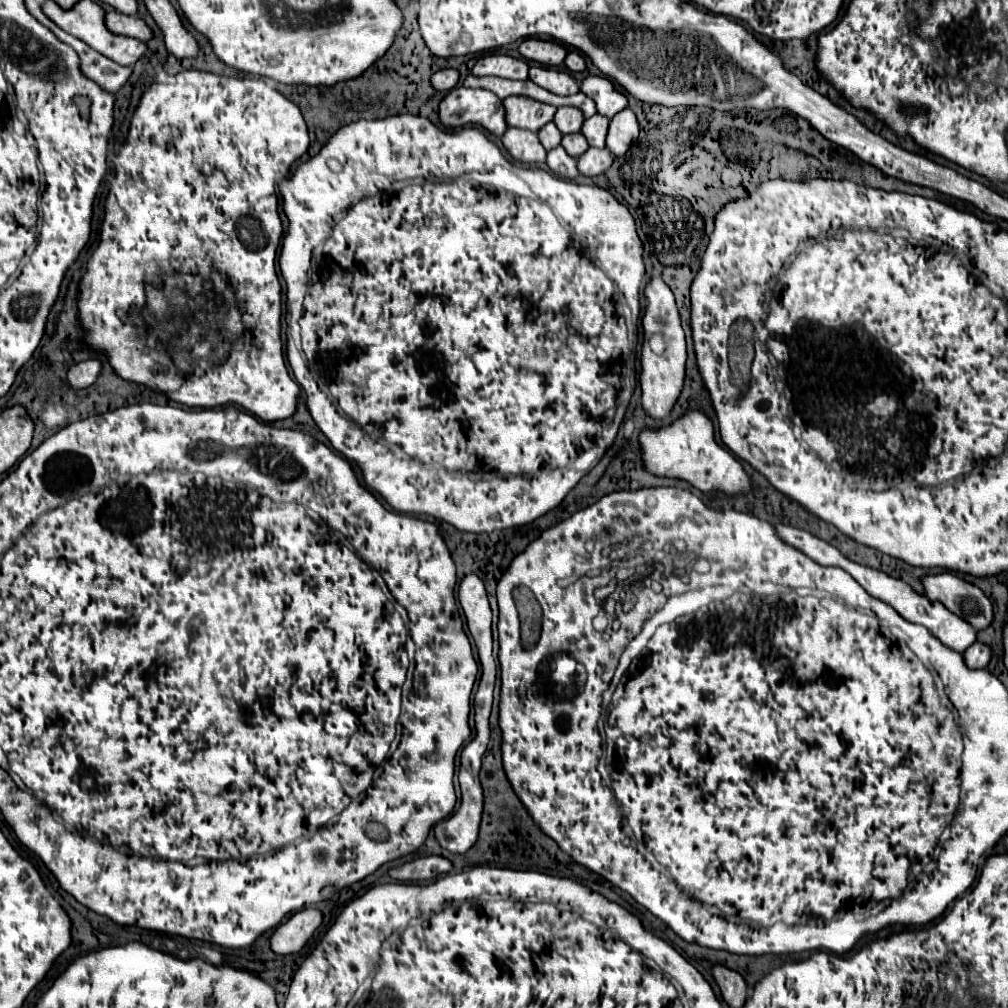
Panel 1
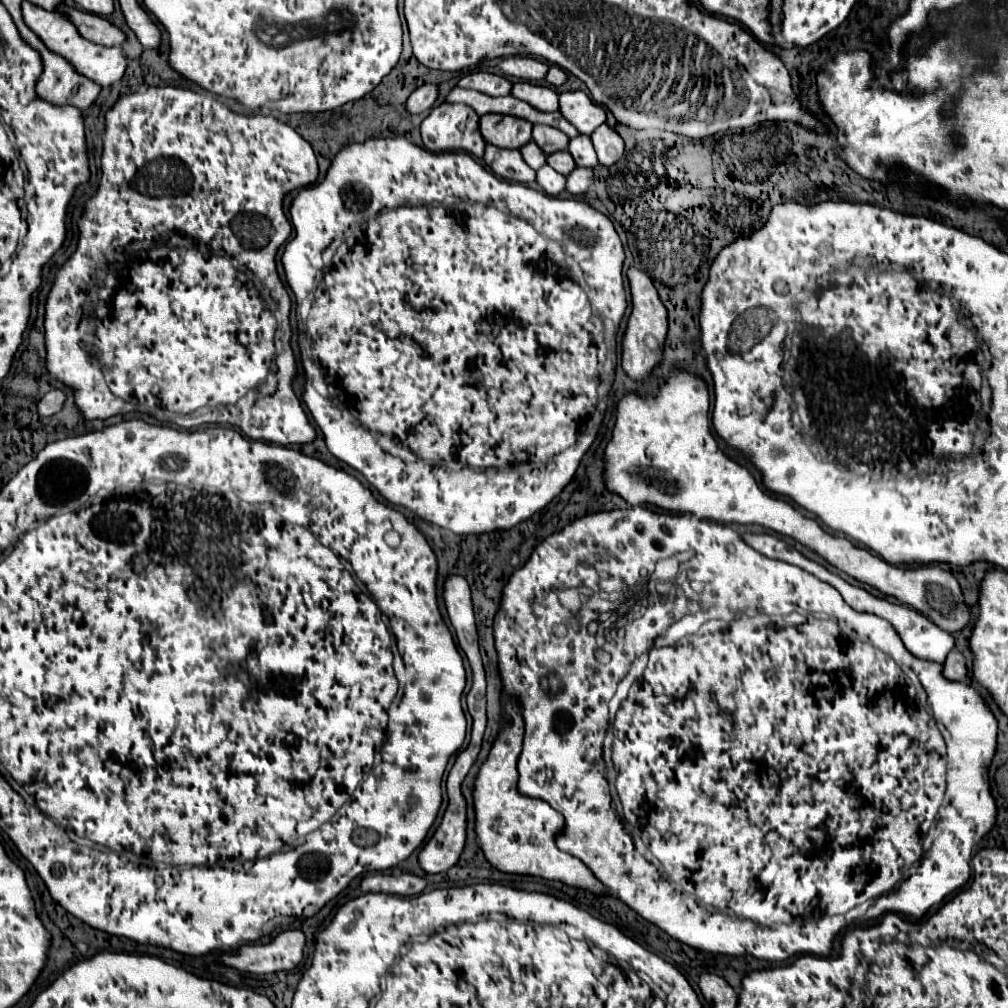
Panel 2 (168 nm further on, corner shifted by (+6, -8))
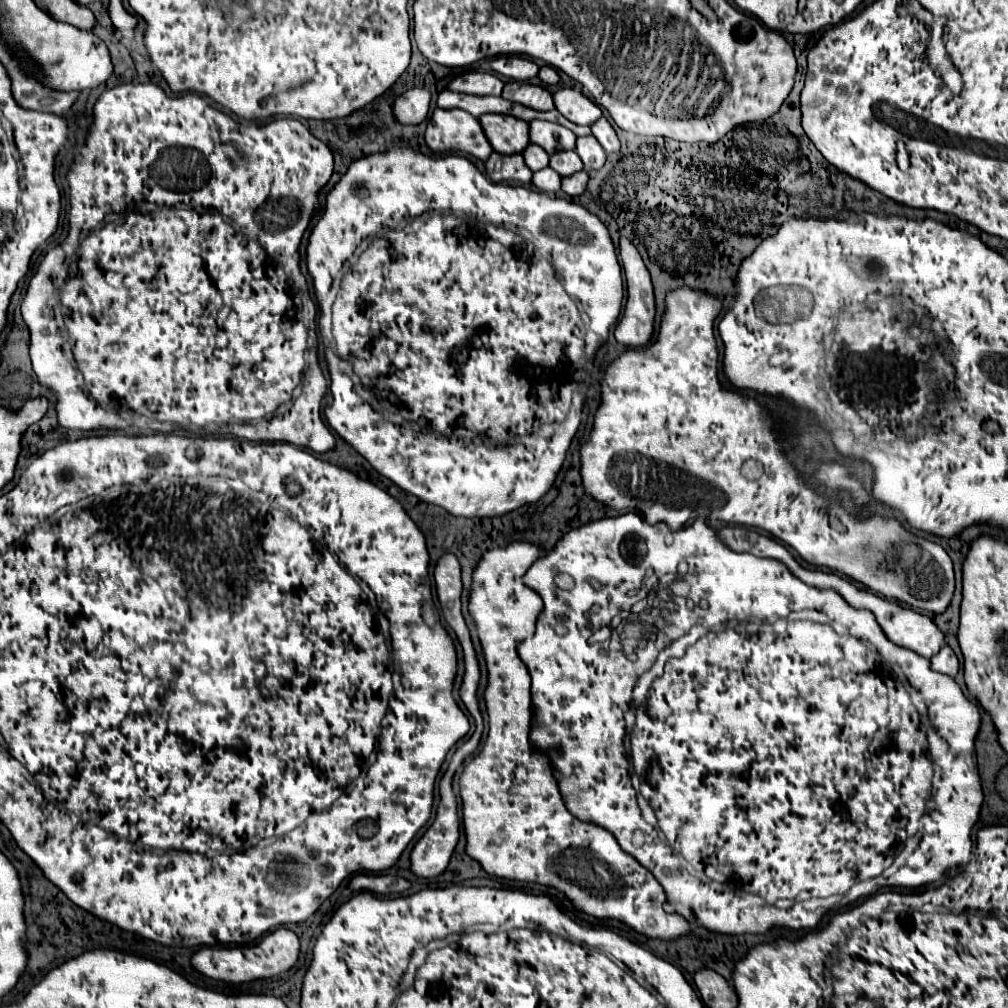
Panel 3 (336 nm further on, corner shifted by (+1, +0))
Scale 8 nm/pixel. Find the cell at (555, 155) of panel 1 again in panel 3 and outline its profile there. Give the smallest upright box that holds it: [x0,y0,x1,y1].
[531,167,561,195]

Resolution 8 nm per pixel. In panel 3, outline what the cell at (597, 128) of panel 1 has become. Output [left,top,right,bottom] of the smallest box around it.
[575,135,605,171]

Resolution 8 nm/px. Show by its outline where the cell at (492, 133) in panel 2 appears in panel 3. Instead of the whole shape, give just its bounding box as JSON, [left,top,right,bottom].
[479,113,529,155]

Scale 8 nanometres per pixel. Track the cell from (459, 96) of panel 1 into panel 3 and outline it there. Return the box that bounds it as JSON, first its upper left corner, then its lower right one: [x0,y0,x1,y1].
[425,109,493,161]

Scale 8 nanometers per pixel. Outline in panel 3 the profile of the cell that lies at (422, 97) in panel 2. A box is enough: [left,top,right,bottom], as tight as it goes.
[393,89,431,125]

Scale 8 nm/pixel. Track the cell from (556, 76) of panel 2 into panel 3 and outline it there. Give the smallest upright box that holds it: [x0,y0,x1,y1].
[539,65,559,85]

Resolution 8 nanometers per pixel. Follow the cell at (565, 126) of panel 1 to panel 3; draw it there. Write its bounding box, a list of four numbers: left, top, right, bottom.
[529,121,575,155]

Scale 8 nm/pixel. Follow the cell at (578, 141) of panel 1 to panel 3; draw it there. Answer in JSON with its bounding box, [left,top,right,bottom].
[549,151,583,177]

